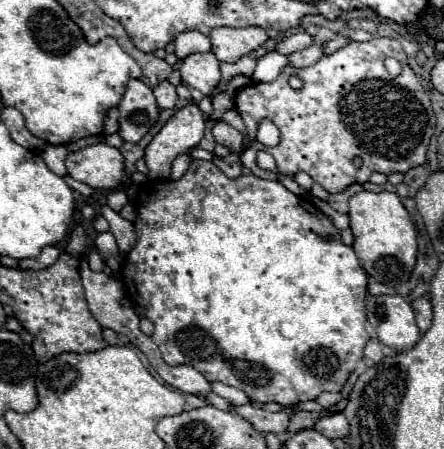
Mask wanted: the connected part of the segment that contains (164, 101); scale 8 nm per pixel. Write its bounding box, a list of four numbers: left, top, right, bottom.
[154,82,178,108]

